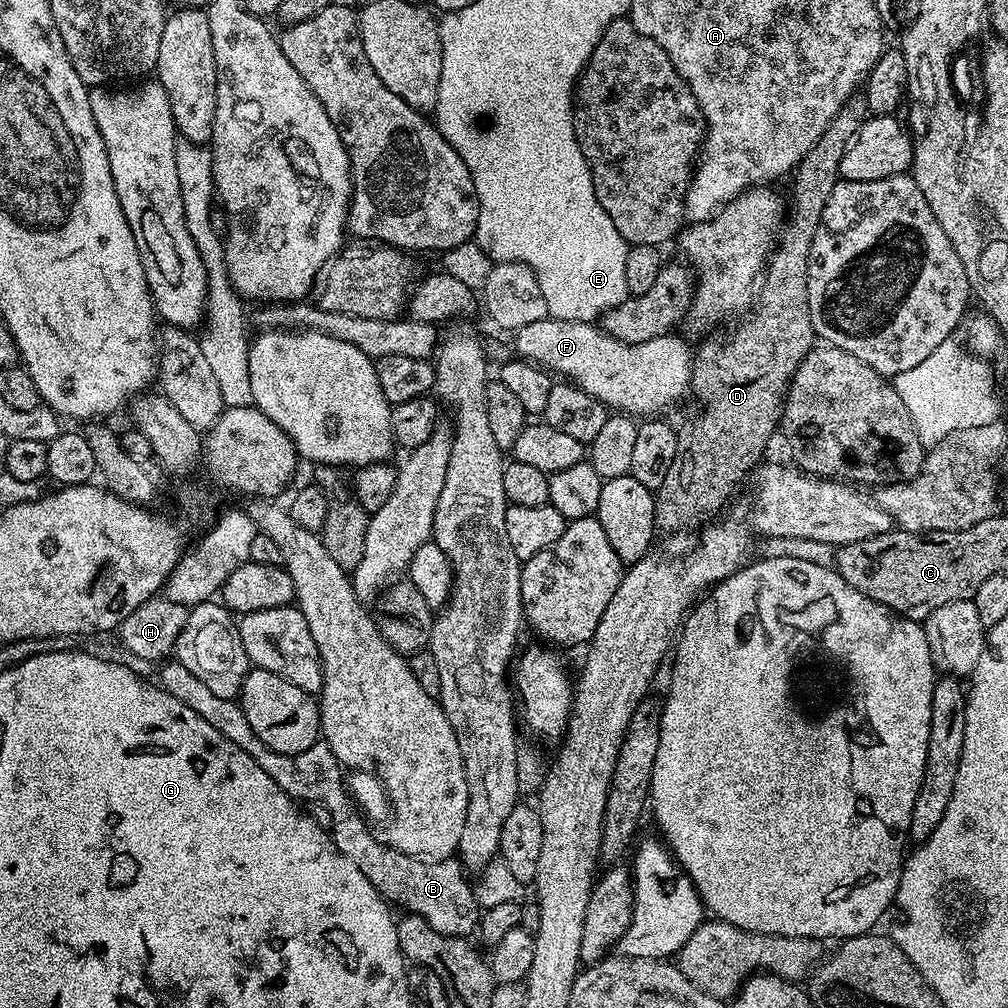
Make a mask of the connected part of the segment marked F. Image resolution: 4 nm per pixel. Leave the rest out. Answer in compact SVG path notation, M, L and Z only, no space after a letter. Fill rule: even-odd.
M545 318L515 329L514 336L516 336L514 352L517 357L537 364L557 377L567 378L586 394L598 398L609 409L619 410L633 418L652 418L663 413L660 412L663 408L668 408L675 400L683 398L684 391L686 394L692 383L694 352L684 341L679 340L676 334L650 338L650 342L627 344L618 342L618 338L606 334L603 327L587 320Z

